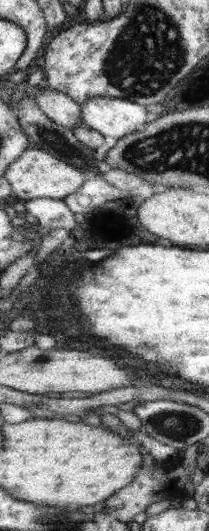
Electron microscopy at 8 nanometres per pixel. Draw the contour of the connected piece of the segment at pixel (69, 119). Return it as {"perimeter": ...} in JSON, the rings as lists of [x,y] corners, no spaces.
{"perimeter":[[[45,87],[34,99],[49,119],[67,129],[73,130],[83,122],[81,105],[68,94]]]}

